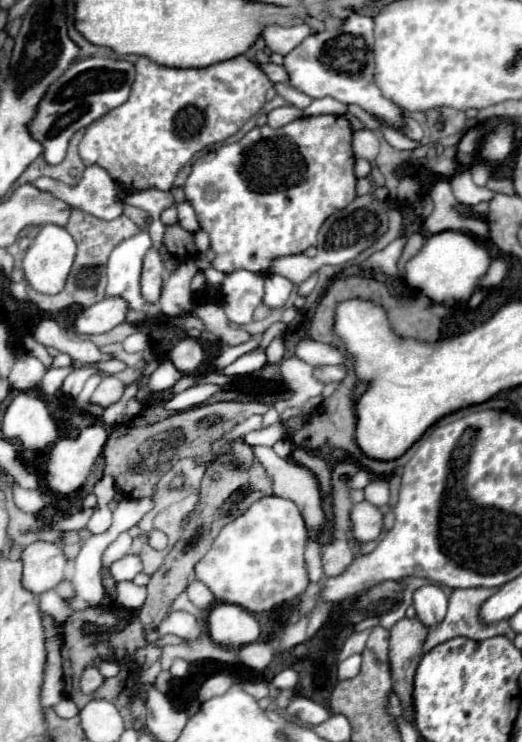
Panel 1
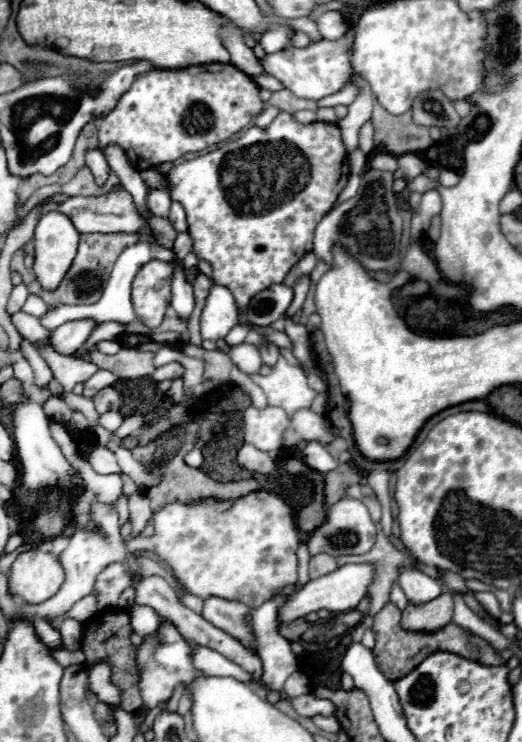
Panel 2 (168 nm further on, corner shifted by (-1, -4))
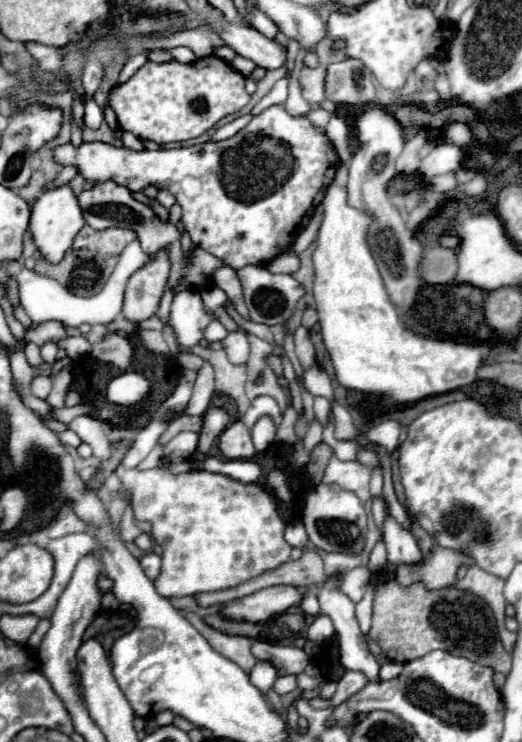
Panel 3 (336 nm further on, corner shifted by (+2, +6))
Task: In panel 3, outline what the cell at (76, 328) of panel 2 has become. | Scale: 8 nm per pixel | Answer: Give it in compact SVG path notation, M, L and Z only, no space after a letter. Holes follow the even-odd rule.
M49 322L49 324L37 324L35 328L27 330L27 340L35 342L42 346L45 342L53 342L57 344L61 338L65 338L65 328L57 322Z

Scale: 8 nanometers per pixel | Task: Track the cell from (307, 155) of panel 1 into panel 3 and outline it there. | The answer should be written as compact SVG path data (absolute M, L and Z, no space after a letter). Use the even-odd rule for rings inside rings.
M283 106L267 108L233 138L221 142L205 142L177 150L159 148L155 152L137 152L105 142L81 142L79 146L67 142L53 148L53 162L59 166L73 164L77 166L77 172L91 182L113 180L121 186L127 186L131 192L139 192L145 186L169 190L183 208L181 220L185 230L191 234L193 244L221 258L233 270L239 270L247 264L267 264L269 260L283 254L309 224L339 168L339 156L331 140L317 132L305 116L291 116Z

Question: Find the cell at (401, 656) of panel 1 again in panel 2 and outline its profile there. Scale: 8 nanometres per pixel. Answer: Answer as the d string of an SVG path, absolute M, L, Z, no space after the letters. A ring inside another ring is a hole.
M446 592L440 598L424 604L424 606L412 606L408 604L402 612L402 628L410 632L438 632L446 624L450 624L452 618L452 594Z

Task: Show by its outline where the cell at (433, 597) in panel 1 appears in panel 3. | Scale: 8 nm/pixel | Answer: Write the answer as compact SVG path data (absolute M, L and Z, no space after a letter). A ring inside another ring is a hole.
M389 510L383 522L383 542L387 544L387 560L391 564L419 564L423 560L423 554L413 534L407 528L403 528L389 514Z

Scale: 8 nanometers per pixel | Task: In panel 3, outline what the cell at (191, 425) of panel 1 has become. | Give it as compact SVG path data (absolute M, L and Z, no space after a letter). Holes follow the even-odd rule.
M181 416L181 418L177 418L175 422L171 422L171 426L167 428L167 432L161 436L161 444L163 442L169 442L173 436L177 436L179 432L183 432L183 430L195 430L195 432L199 432L201 430L201 418L189 418L189 416Z

